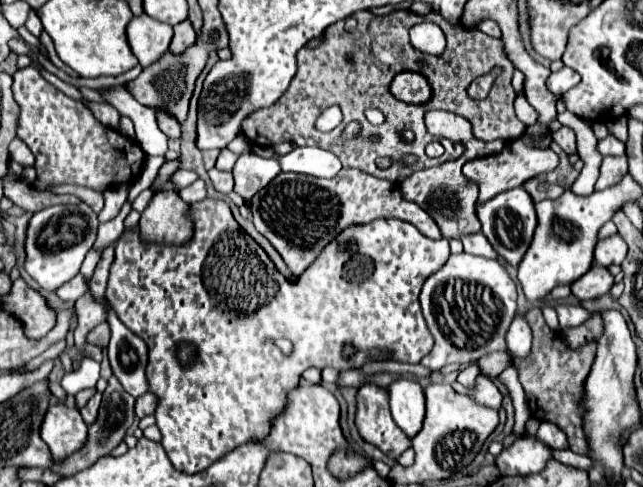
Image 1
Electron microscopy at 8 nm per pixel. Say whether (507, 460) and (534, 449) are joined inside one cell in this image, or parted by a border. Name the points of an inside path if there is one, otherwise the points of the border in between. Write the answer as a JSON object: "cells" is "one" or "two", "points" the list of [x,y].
{"cells":"one","points":[[521,460]]}

